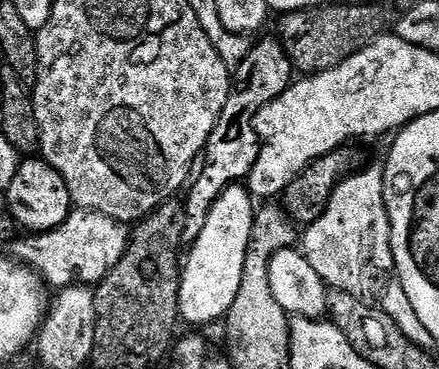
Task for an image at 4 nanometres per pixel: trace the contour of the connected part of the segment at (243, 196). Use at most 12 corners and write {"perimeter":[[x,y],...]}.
{"perimeter":[[229,186],[183,262],[178,308],[193,326],[235,304],[255,199]]}

